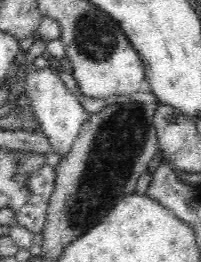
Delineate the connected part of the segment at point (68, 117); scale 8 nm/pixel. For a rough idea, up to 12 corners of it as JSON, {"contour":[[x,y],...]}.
{"contour":[[35,67],[24,92],[60,157],[91,113],[52,68]]}

